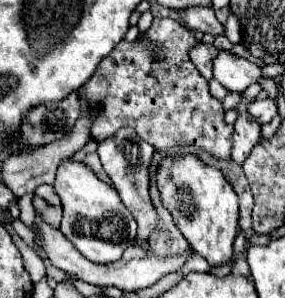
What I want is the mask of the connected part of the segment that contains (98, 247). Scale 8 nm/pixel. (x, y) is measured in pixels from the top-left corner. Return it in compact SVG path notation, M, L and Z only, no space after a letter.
M69 159L59 165L53 187L63 205L63 221L59 227L61 233L93 263L107 265L121 259L123 251L135 239L137 223L127 207L123 207L119 193L99 181L99 177L85 163L75 163Z

